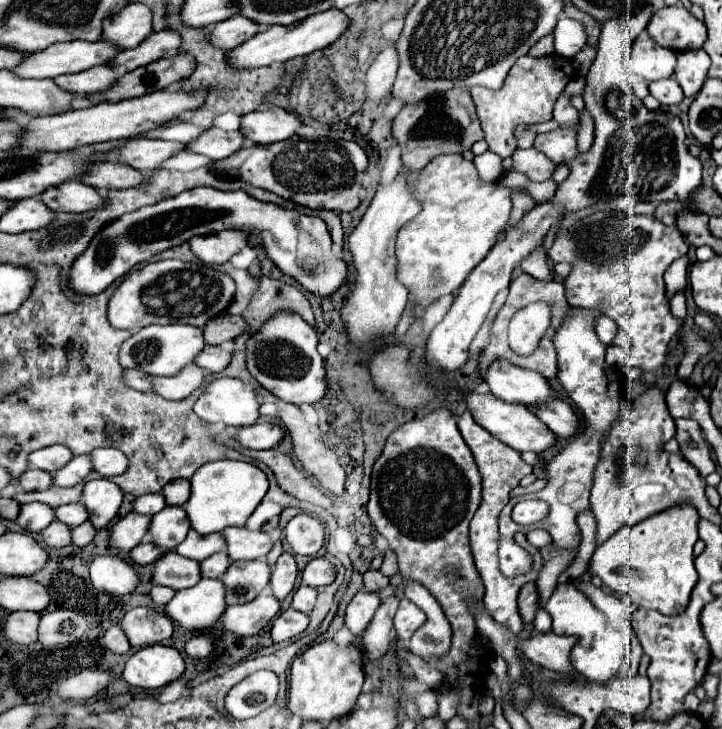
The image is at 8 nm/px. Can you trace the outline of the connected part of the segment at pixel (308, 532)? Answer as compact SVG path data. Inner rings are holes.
M297 514L285 526L285 538L295 554L313 556L325 542L325 528L315 516Z

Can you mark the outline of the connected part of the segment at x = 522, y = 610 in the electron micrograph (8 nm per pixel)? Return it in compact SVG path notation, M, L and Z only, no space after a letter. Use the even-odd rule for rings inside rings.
M531 582L531 584L525 584L525 586L521 588L517 604L519 604L519 614L521 614L523 622L525 622L525 624L527 624L527 622L533 622L535 612L537 612L537 608L539 608L539 604L537 604L537 590L535 590L535 584L533 584L533 582Z

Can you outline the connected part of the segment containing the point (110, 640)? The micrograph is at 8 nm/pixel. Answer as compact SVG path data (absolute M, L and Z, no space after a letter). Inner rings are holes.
M117 624L117 626L111 626L111 628L105 632L105 646L107 646L111 652L115 652L115 654L125 654L125 652L131 648L131 644L129 644L129 640L127 640L127 636L123 634L123 630L121 630L119 624Z

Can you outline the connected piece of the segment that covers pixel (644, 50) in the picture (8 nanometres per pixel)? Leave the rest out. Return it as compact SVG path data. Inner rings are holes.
M637 38L631 44L631 70L645 80L653 82L659 78L673 76L675 70L675 52L659 46L651 38Z

